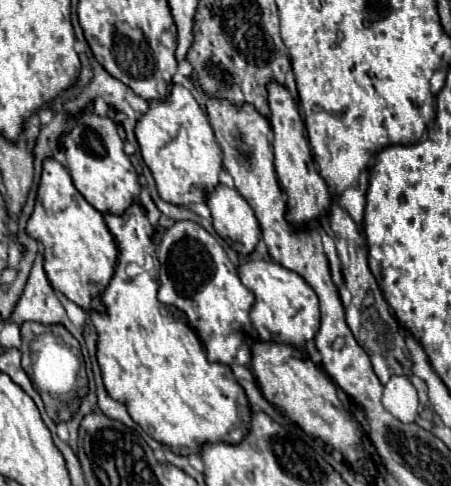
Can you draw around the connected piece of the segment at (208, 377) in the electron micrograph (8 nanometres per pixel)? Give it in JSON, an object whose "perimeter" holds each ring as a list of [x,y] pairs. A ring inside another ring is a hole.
{"perimeter":[[[133,204],[123,216],[105,216],[107,228],[119,244],[119,264],[103,292],[105,314],[91,312],[91,320],[97,330],[97,360],[103,372],[103,382],[107,392],[121,402],[127,402],[131,418],[157,442],[167,446],[177,456],[199,456],[201,442],[227,442],[239,444],[247,436],[247,424],[251,424],[251,404],[243,386],[237,382],[229,366],[209,364],[205,348],[199,336],[179,320],[179,310],[165,306],[157,300],[159,288],[159,260],[157,248],[151,240],[153,226],[147,220],[141,204]],[[129,268],[137,268],[137,274],[131,276]]]}

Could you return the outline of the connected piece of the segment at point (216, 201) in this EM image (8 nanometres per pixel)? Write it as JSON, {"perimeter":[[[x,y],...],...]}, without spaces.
{"perimeter":[[[221,184],[207,196],[207,206],[213,216],[215,232],[223,240],[231,240],[239,256],[249,256],[261,240],[261,228],[243,196]]]}

